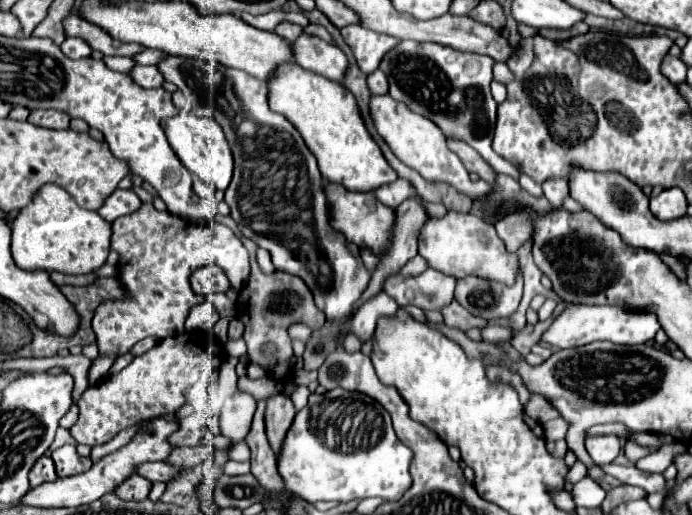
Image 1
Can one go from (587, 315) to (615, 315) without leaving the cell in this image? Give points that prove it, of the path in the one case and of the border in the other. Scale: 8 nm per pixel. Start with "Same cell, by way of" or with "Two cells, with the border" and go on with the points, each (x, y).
Same cell, by way of (601, 313)

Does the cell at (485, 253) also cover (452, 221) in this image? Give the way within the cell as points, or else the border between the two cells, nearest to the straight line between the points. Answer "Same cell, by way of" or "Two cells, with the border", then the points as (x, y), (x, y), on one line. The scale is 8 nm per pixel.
Same cell, by way of (466, 239)

